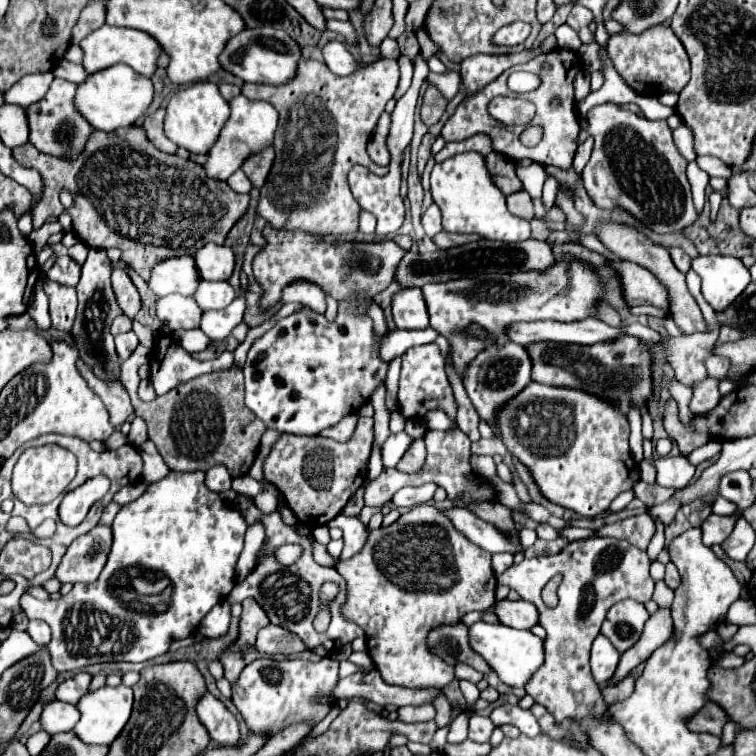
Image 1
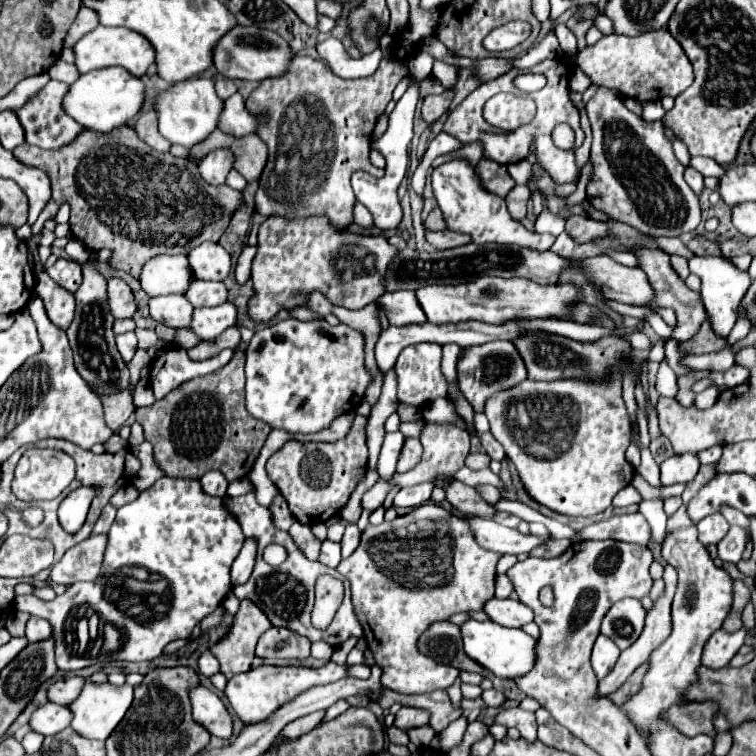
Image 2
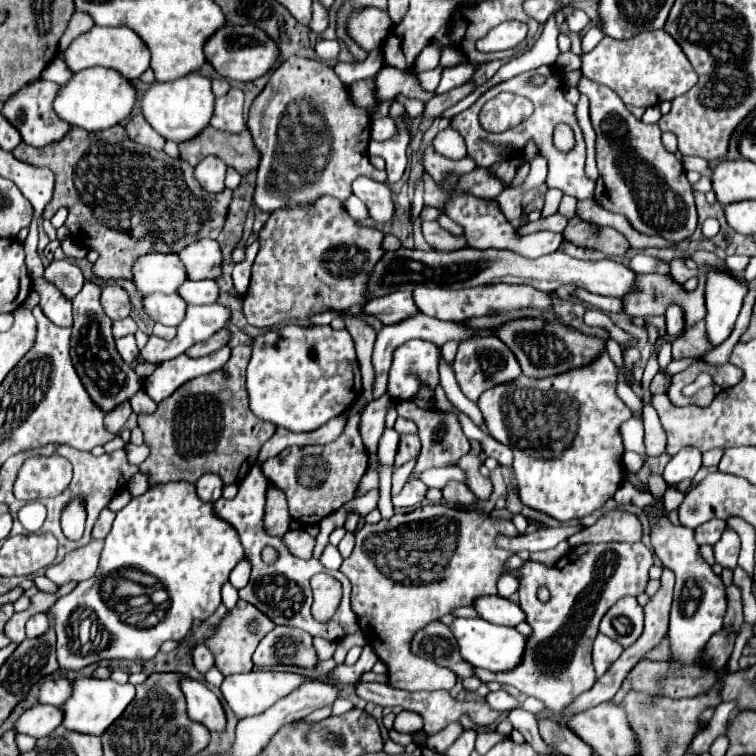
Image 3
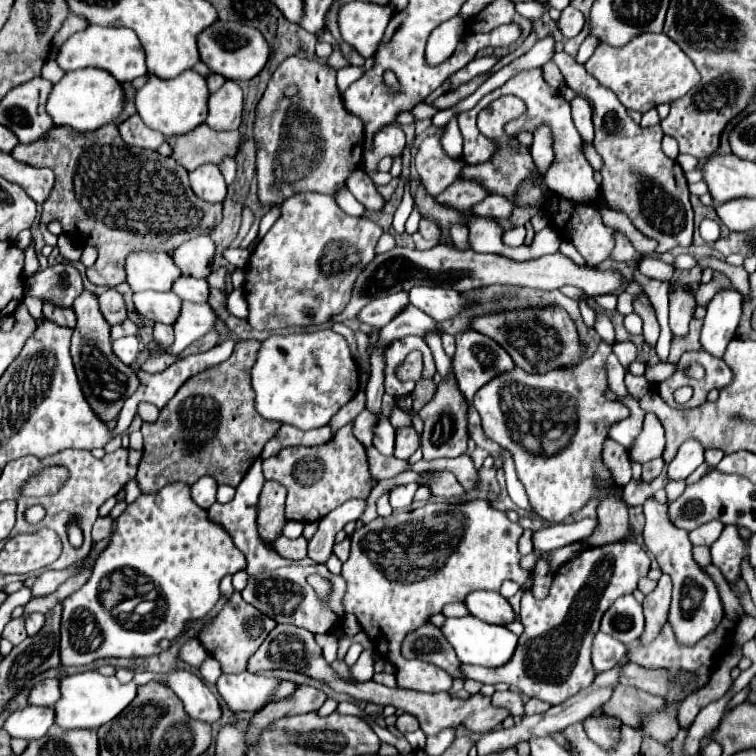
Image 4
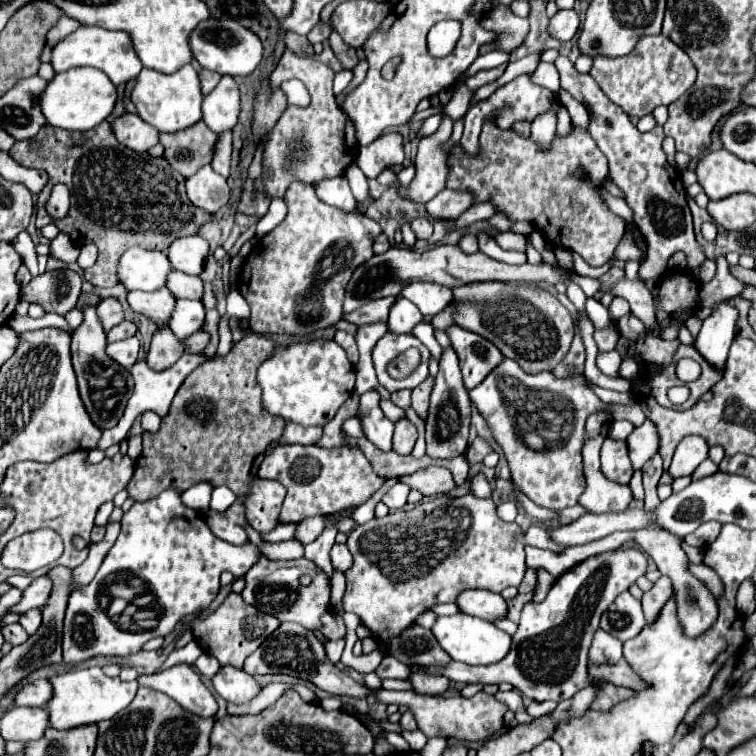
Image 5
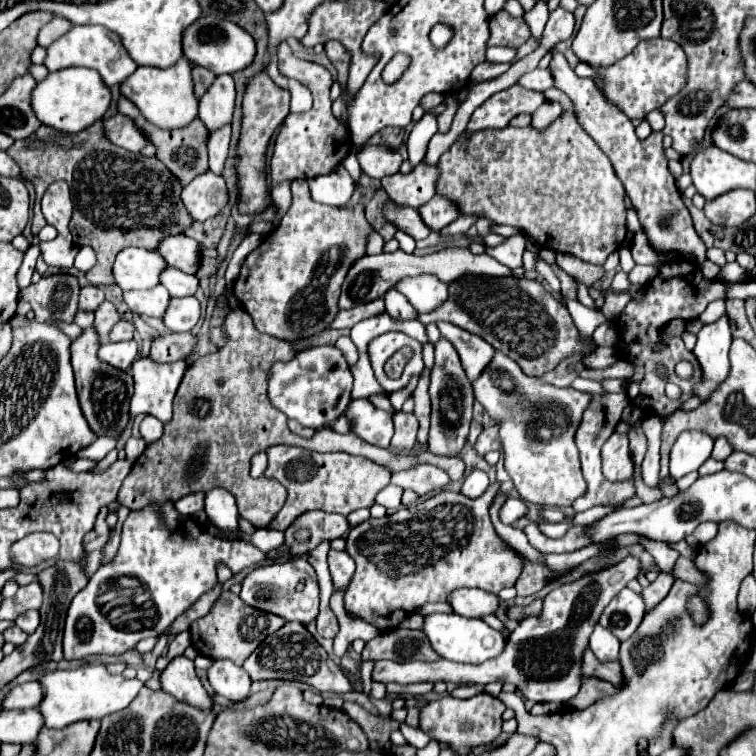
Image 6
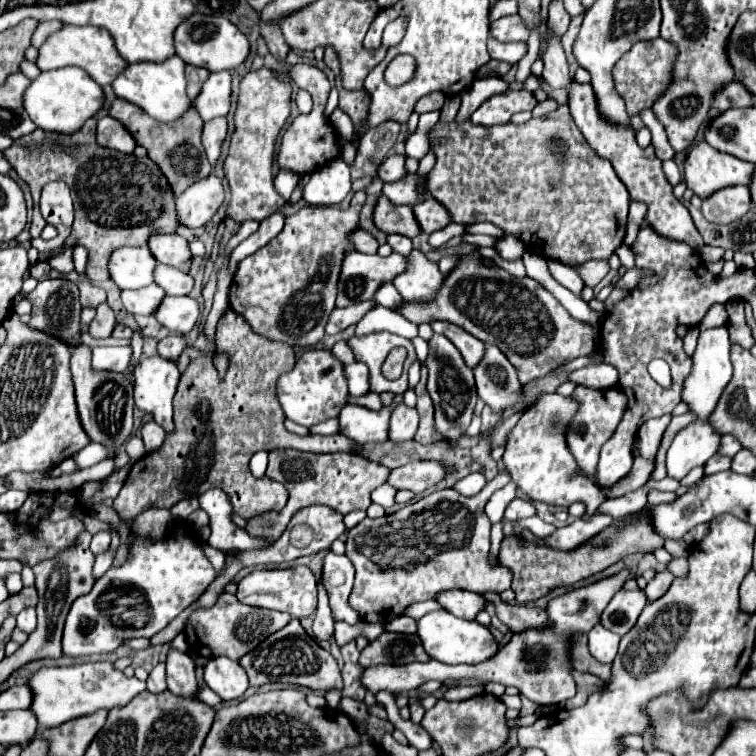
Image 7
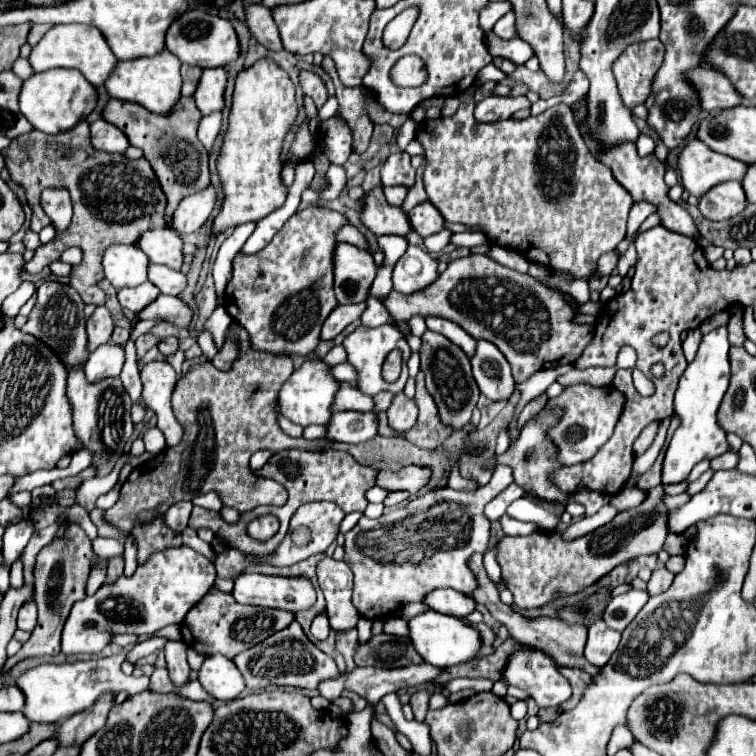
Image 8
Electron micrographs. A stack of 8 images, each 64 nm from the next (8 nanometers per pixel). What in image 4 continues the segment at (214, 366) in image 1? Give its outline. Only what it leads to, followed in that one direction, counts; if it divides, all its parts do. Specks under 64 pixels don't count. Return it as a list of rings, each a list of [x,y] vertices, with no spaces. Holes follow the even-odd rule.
[[[228,336],[228,338],[220,340],[220,344],[218,344],[218,346],[214,346],[212,350],[202,352],[202,354],[192,354],[192,356],[180,358],[178,362],[174,362],[170,368],[166,368],[166,370],[164,370],[164,372],[160,372],[160,374],[136,372],[136,376],[138,376],[138,380],[140,380],[140,384],[138,384],[136,392],[126,400],[126,404],[124,404],[124,408],[122,408],[120,416],[118,416],[118,422],[116,422],[114,430],[110,430],[112,438],[114,438],[114,436],[122,436],[122,434],[128,430],[128,426],[132,424],[132,420],[134,420],[134,416],[136,416],[136,412],[134,412],[134,410],[136,410],[136,406],[138,406],[138,404],[142,404],[142,402],[150,402],[150,404],[154,404],[156,408],[164,408],[164,404],[168,404],[168,400],[178,392],[178,388],[180,388],[180,386],[182,386],[190,376],[194,376],[194,374],[202,372],[204,368],[210,368],[210,366],[214,366],[214,364],[220,364],[220,362],[228,360],[228,358],[230,358],[230,354],[232,354],[232,348],[234,348],[234,340]]]

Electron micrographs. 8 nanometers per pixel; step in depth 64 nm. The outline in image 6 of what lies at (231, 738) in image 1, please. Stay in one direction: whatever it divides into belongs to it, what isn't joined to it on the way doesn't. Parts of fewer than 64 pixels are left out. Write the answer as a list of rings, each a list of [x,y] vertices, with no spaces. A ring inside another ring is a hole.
[[[176,656],[170,660],[162,672],[162,690],[172,694],[176,700],[188,702],[198,708],[212,708],[212,700],[206,694],[202,682],[194,672],[194,662],[186,656]]]

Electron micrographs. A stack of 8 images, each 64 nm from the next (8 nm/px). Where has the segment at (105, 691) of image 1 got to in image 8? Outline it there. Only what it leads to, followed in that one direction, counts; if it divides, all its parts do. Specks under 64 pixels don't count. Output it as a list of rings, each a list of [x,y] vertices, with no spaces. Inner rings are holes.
[[[134,645],[126,646],[120,654],[100,658],[100,660],[82,660],[82,662],[78,660],[78,662],[70,662],[70,664],[40,664],[40,666],[26,670],[16,680],[16,686],[24,692],[24,700],[26,700],[24,716],[28,716],[30,722],[52,724],[52,722],[66,720],[66,718],[90,708],[98,700],[98,696],[106,690],[112,690],[114,694],[126,690],[128,696],[148,690],[146,676],[134,678],[134,676],[126,676],[120,670],[120,664],[126,660],[126,656]]]

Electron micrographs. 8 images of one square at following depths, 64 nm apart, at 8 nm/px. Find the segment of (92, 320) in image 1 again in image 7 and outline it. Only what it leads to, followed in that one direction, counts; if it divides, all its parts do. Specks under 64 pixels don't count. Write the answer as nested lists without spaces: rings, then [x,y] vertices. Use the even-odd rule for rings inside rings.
[[[76,346],[72,350],[70,366],[72,366],[72,382],[74,382],[74,392],[76,392],[78,416],[90,442],[104,444],[108,448],[108,458],[114,458],[118,446],[122,446],[132,434],[132,426],[134,426],[132,386],[124,374],[94,372],[90,366],[90,358],[92,358],[92,352],[86,346]]]

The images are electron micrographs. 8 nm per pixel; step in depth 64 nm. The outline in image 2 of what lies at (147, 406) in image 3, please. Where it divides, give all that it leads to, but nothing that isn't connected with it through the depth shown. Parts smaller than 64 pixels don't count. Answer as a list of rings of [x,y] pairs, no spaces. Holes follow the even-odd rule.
[[[142,378],[142,380],[136,384],[132,396],[136,408],[151,406],[156,402],[154,394],[152,394],[152,390],[150,390],[150,384],[148,384],[146,378]]]

